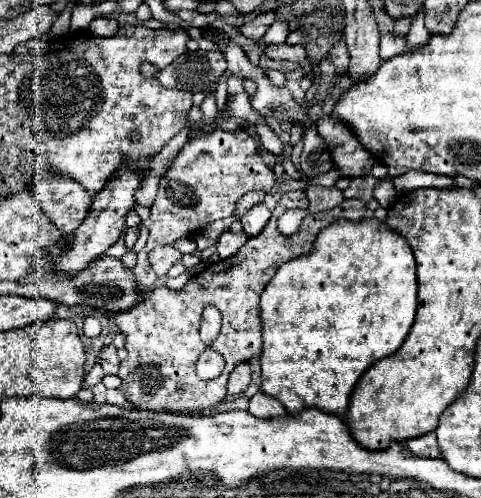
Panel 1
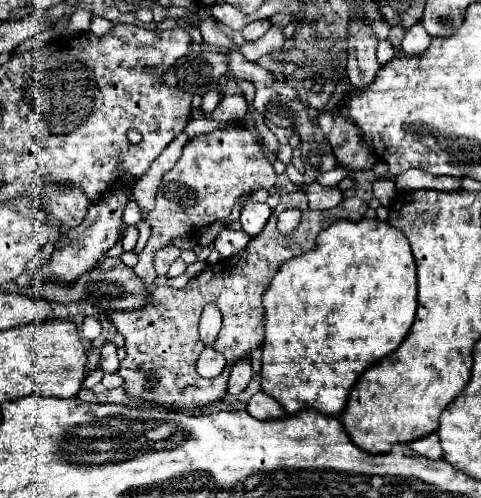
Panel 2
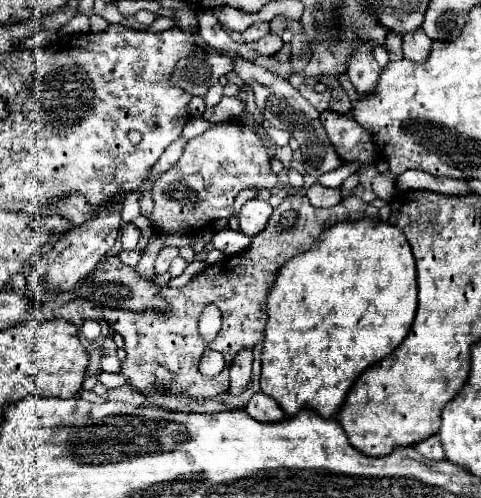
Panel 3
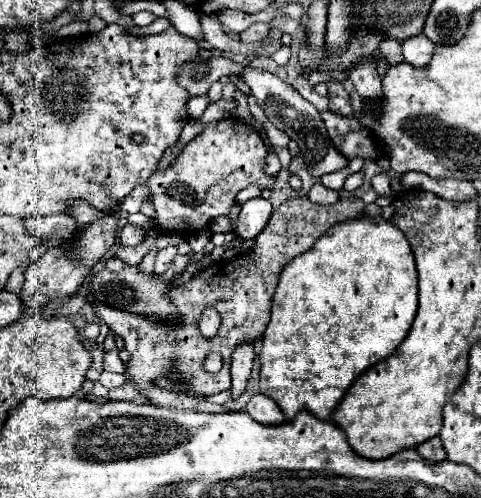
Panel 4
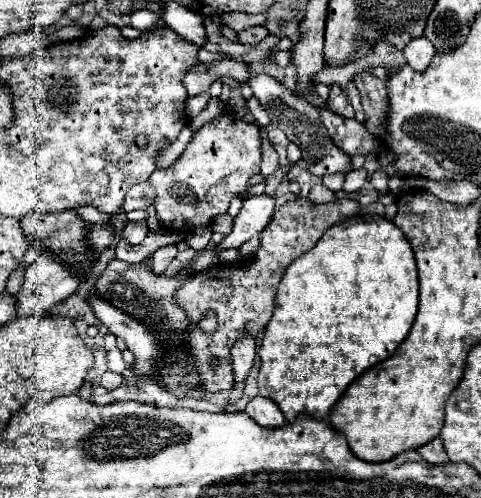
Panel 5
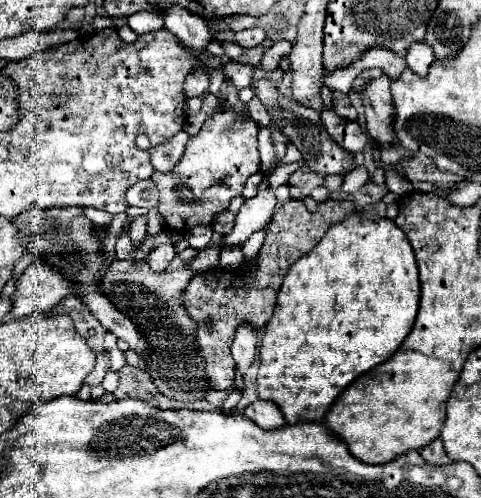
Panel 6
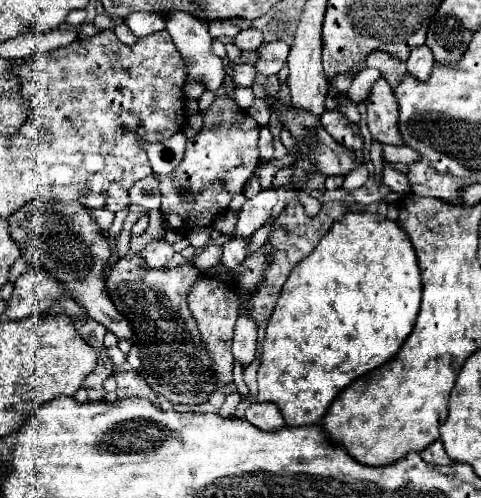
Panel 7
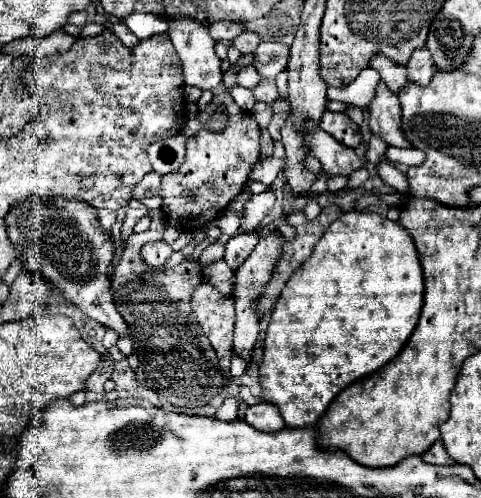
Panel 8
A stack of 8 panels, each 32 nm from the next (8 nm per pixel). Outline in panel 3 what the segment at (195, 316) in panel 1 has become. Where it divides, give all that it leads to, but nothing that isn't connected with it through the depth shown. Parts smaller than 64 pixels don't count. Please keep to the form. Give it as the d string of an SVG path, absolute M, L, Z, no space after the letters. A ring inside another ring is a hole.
M294 194L294 196L286 196L282 200L282 204L272 212L266 228L252 238L250 246L234 256L222 258L220 262L206 266L204 272L200 272L198 276L194 276L184 288L170 288L170 286L162 286L158 290L158 296L162 300L166 300L168 310L158 312L158 310L144 310L144 312L126 312L126 310L104 310L104 320L110 322L110 326L114 328L114 332L118 332L124 338L124 350L126 350L126 360L122 362L122 370L120 374L126 378L126 382L132 386L134 392L140 392L144 396L156 396L156 394L168 394L170 398L178 398L178 400L186 400L186 402L204 402L204 400L212 400L220 394L224 394L228 390L228 366L232 364L232 360L238 356L238 352L242 352L244 348L254 348L258 342L264 340L264 326L266 326L266 294L280 270L280 266L284 262L288 262L290 258L310 250L314 246L314 242L318 240L320 232L334 226L340 220L360 220L364 218L364 200L360 200L358 196L348 196L344 198L340 204L336 204L334 208L312 208L308 198L302 194ZM288 210L296 210L298 212L298 220L296 226L288 232L280 230L280 216L282 212ZM206 304L216 304L222 312L222 328L220 328L220 336L216 336L214 342L206 344L200 334L198 334L198 318L204 310ZM206 350L218 350L224 358L226 358L226 366L224 370L214 376L214 378L206 378L198 372L198 360L200 354Z

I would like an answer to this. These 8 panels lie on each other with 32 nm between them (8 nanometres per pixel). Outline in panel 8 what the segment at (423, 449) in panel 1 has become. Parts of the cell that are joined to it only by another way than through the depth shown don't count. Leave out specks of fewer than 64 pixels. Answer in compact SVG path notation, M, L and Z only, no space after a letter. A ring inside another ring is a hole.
M442 440L434 442L434 444L422 454L422 460L428 462L428 464L454 464L454 460L446 454Z

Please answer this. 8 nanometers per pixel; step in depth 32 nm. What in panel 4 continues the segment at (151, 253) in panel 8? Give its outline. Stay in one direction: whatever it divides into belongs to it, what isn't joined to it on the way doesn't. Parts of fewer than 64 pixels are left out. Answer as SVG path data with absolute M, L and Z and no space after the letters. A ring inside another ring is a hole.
M168 246L168 248L162 248L158 250L156 254L156 268L154 268L154 274L164 274L168 268L170 268L170 262L174 260L174 256L178 254L178 248L176 246Z

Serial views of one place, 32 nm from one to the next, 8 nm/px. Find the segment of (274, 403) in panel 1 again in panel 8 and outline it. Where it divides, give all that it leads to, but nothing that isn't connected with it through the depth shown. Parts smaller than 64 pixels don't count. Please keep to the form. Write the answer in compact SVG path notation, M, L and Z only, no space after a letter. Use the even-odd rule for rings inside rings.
M260 402L260 404L248 406L246 422L262 432L276 432L286 426L284 418L280 416L280 410L270 402Z

